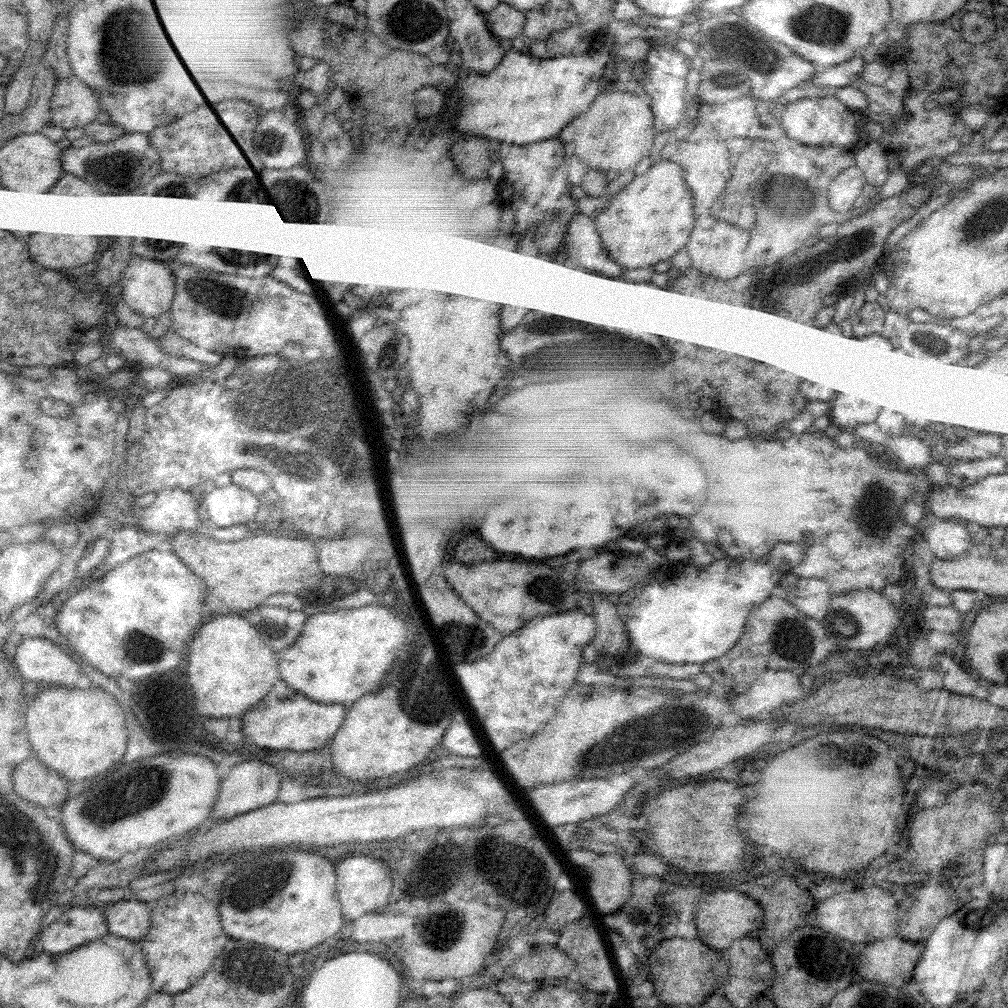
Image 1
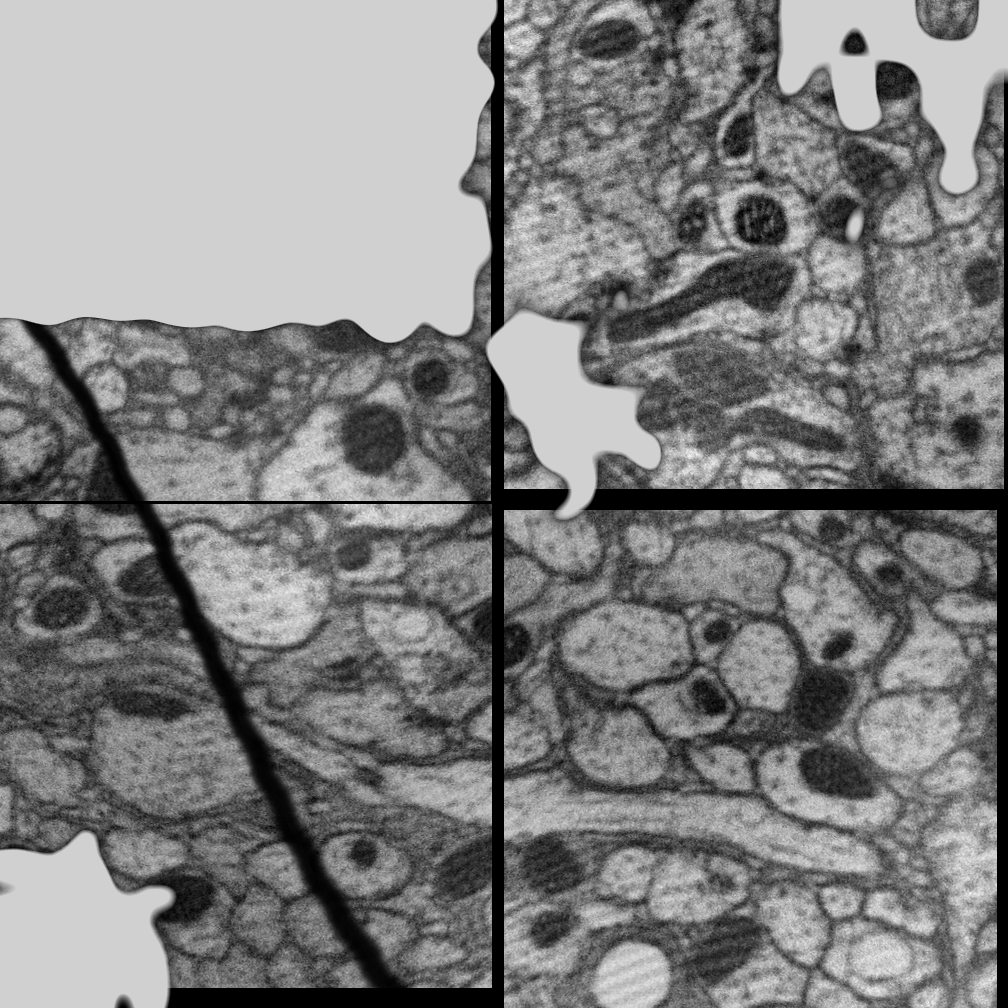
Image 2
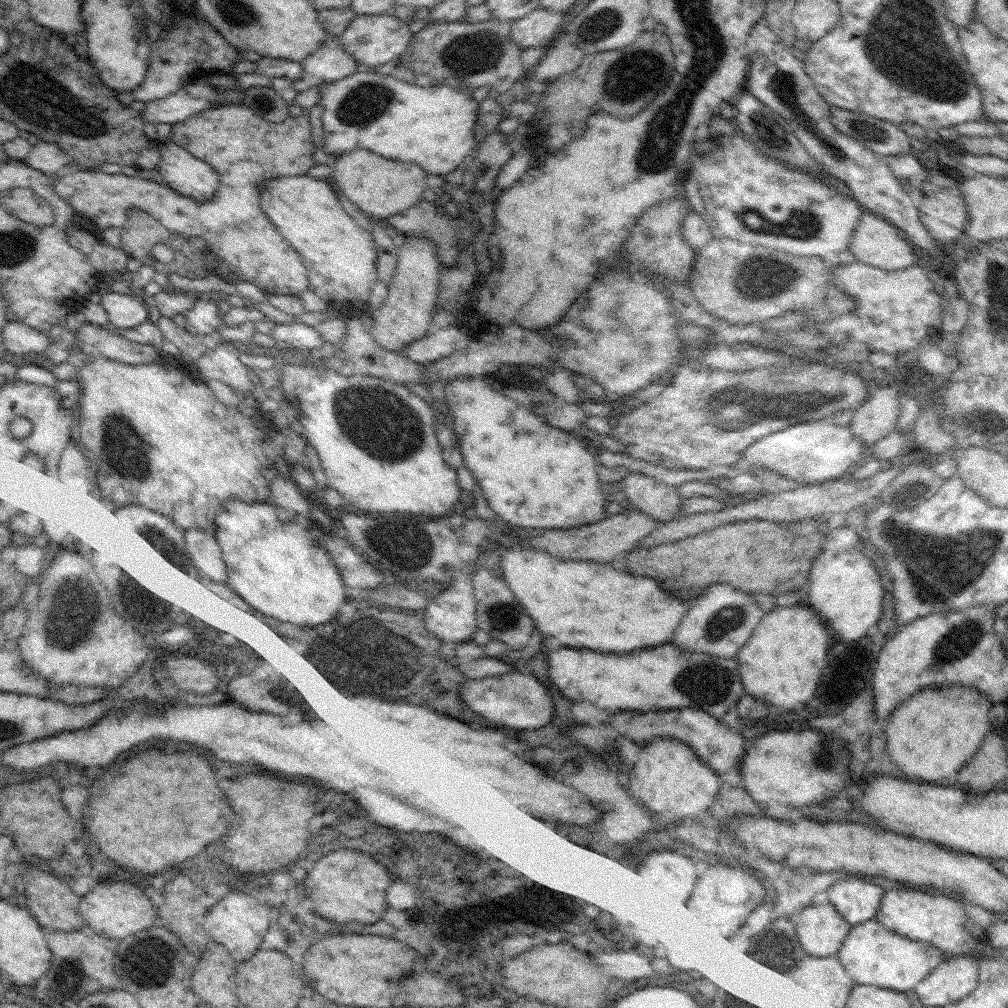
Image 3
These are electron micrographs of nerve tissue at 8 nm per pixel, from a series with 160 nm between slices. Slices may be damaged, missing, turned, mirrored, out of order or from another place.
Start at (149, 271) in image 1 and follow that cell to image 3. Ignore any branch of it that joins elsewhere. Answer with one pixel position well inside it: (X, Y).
(880, 245)

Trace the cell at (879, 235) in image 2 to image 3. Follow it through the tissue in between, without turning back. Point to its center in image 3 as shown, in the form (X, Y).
(943, 215)

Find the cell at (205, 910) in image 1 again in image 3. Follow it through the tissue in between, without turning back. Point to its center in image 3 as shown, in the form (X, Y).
(822, 931)

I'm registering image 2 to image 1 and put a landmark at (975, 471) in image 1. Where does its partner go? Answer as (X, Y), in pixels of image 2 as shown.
(28, 440)

